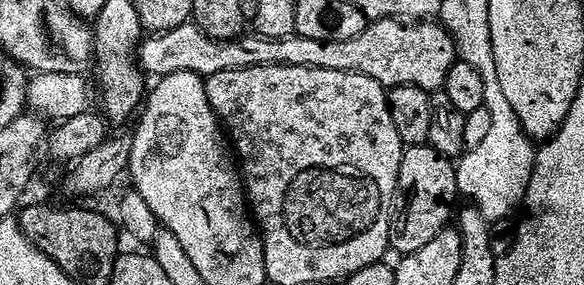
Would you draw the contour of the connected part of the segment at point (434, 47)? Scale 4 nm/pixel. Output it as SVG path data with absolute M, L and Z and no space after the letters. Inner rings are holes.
M373 19L354 37L346 41L306 41L308 67L342 69L374 77L389 89L417 86L427 93L439 92L447 71L458 59L457 49L447 29L436 21L416 21L409 25L394 19Z

